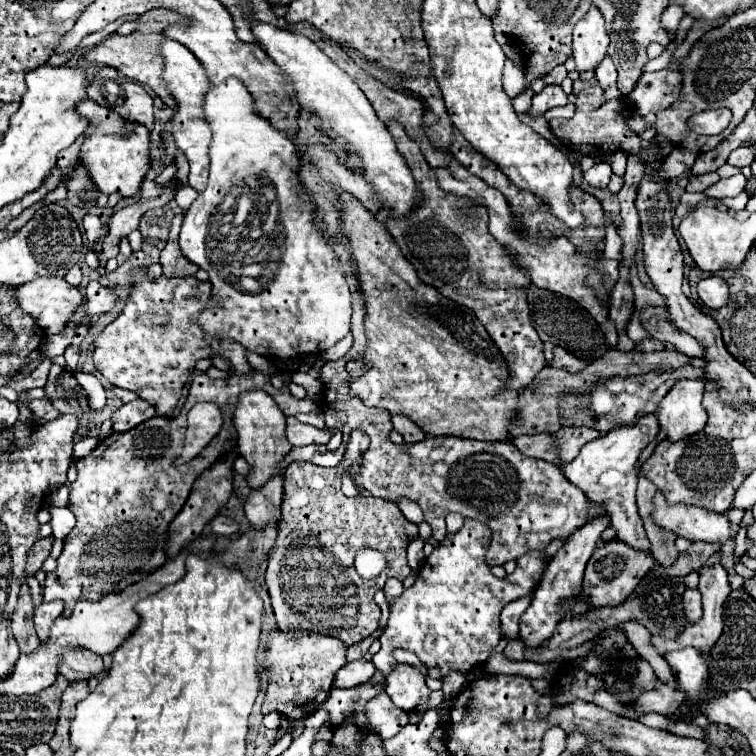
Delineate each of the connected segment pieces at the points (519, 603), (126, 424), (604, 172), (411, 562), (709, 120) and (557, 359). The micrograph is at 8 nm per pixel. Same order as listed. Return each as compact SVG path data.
M532 594L524 596L524 598L518 598L518 600L514 600L514 602L504 606L502 616L500 616L500 620L502 620L502 634L504 636L518 638L518 620L524 614L524 610L530 606L530 598L532 598Z
M146 400L128 402L128 404L124 404L124 406L120 406L116 410L116 414L114 414L114 430L116 432L130 430L132 426L138 426L140 422L144 422L144 420L148 420L152 416L156 416L156 410Z
M598 162L588 172L584 172L584 180L594 188L606 188L610 176L612 176L612 170L610 170L610 164L606 162Z
M418 536L418 538L414 538L412 542L410 542L410 546L407 548L407 560L408 565L414 569L419 569L422 564L421 561L425 560L425 555L423 552L424 540Z
M728 108L706 110L694 114L694 120L688 120L688 128L698 134L720 134L732 120L732 112Z
M556 346L554 348L554 360L548 364L550 368L562 368L562 370L568 370L568 372L576 372L580 368L586 366L584 360L578 360L574 354L568 354L568 350Z

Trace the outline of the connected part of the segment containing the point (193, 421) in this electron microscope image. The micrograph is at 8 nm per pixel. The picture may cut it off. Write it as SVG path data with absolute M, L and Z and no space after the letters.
M202 402L188 412L188 432L184 446L184 462L192 460L200 450L218 434L222 426L222 414L216 406Z

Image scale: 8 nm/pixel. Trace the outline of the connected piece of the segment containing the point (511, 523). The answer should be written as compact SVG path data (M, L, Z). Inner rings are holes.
M358 300L354 302L354 314L352 314L352 336L354 344L350 352L336 360L336 362L326 362L322 366L322 380L324 384L324 404L320 404L322 412L326 414L326 426L328 428L338 428L342 432L342 438L352 430L362 430L370 436L370 448L366 450L366 462L362 462L360 476L356 476L356 482L366 488L372 496L380 496L386 500L396 498L410 498L420 504L424 512L424 520L432 526L432 536L436 540L444 538L444 518L450 512L460 512L466 518L474 518L478 522L484 522L492 530L492 544L486 556L486 562L490 566L496 564L506 564L508 560L518 560L520 556L534 552L534 550L544 550L552 540L556 538L568 538L572 530L580 528L586 518L588 518L588 498L584 496L582 490L578 490L574 484L570 484L562 470L556 464L538 460L538 458L528 458L518 452L518 448L510 442L480 442L480 440L468 440L468 438L450 438L450 436L426 436L422 442L398 446L390 442L390 432L392 432L392 422L390 422L390 412L384 408L370 408L366 406L360 398L348 394L348 372L346 372L346 362L358 358L364 352L366 346L366 336L364 336L364 302Z

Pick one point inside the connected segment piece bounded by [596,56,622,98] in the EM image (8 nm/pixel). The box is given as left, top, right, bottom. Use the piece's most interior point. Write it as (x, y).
(606, 73)

